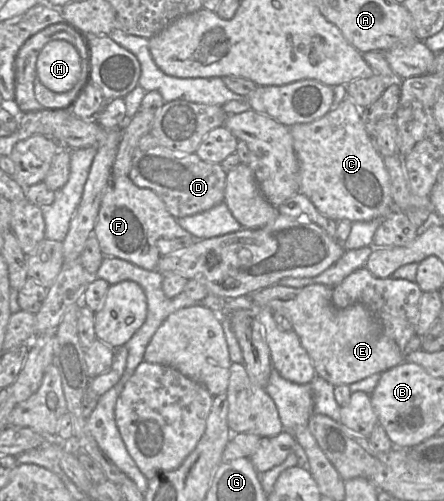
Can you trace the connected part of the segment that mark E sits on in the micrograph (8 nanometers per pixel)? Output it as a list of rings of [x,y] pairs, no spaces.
[[[275,284],[248,295],[257,307],[281,311],[290,320],[316,375],[332,386],[350,385],[373,374],[382,374],[405,360],[405,351],[384,334],[381,323],[365,305],[336,308],[332,303],[332,287],[313,284],[293,288]]]

